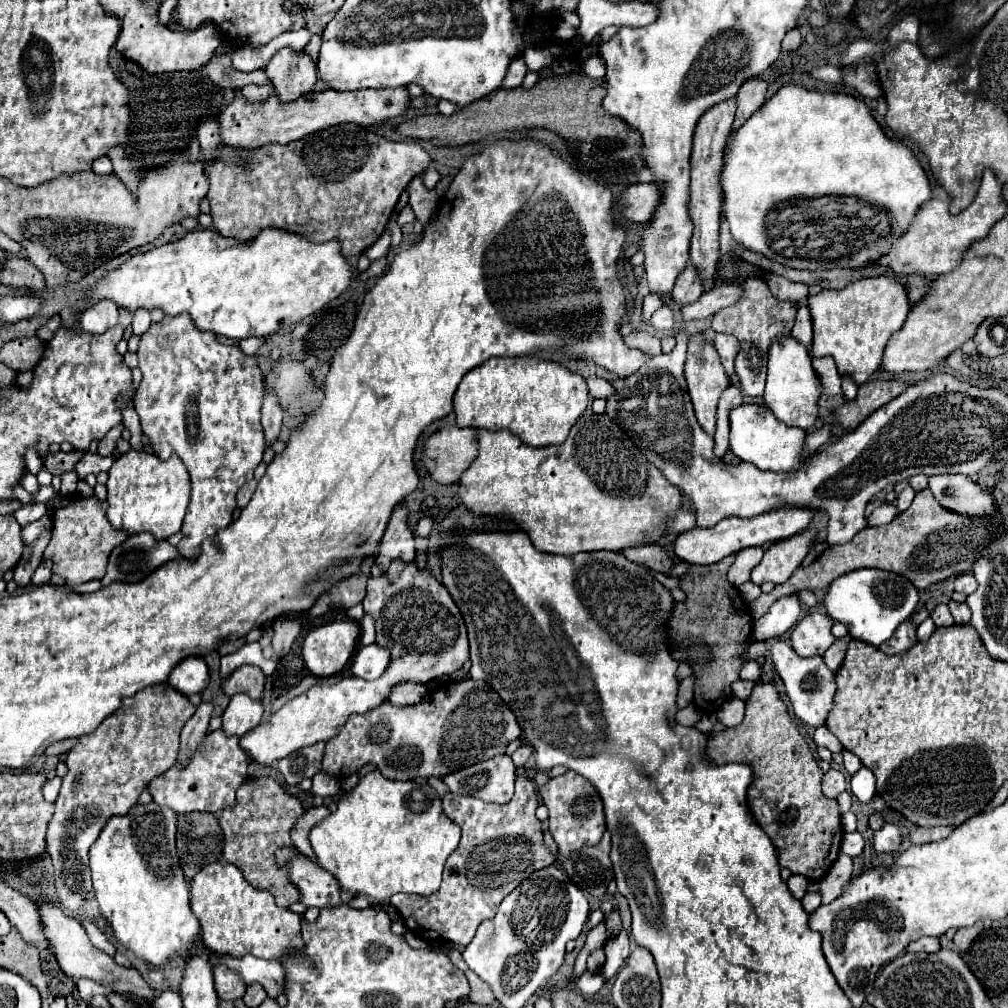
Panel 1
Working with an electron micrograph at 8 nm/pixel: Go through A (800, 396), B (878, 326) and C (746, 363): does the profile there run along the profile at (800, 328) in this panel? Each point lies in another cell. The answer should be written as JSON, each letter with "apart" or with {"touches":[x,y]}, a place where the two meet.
{"A":{"touches":[798,342]},"B":{"touches":[811,323]},"C":{"touches":[794,319]}}

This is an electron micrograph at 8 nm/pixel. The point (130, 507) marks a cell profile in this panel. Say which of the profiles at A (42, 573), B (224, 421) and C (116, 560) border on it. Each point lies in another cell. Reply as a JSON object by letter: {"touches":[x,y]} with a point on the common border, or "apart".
{"A":"apart","B":{"touches":[188,481]},"C":{"touches":[151,534]}}

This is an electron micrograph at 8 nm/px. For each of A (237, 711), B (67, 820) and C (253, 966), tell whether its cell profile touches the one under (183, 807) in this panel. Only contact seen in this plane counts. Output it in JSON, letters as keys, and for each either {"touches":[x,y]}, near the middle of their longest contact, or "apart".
{"A":{"touches":[228,736]},"B":{"touches":[161,774]},"C":{"touches":[165,806]}}

